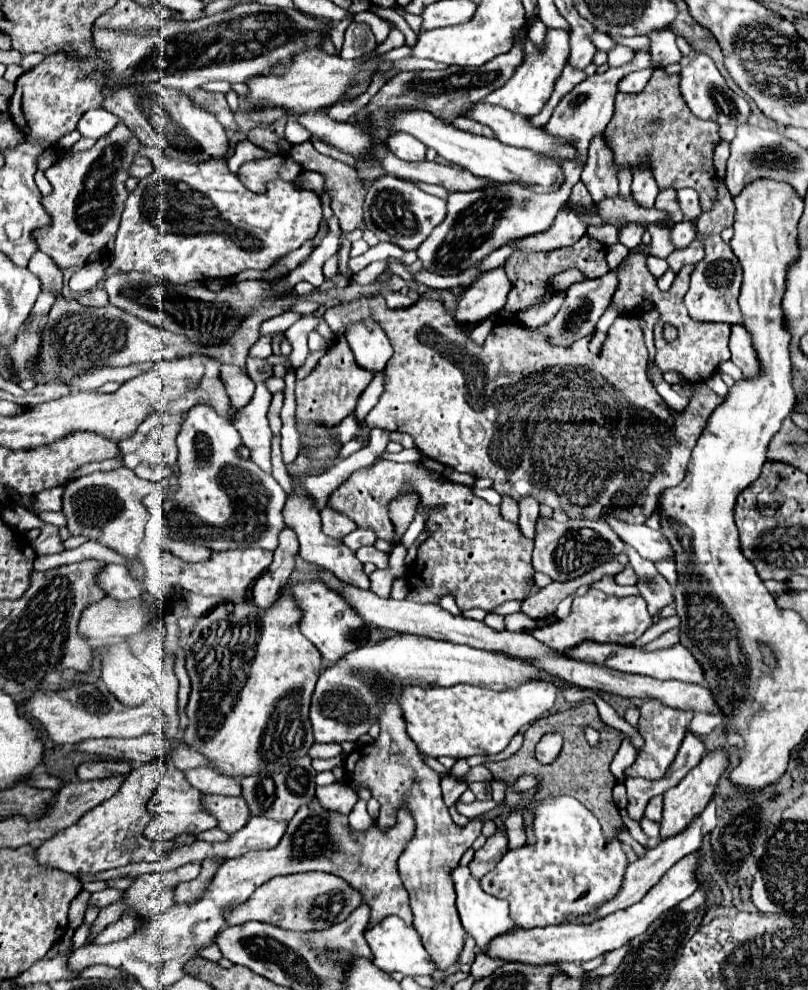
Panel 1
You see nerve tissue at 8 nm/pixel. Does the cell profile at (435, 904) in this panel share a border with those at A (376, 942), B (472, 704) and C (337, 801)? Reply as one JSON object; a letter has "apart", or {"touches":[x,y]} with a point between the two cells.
{"A":{"touches":[424,946]},"B":{"touches":[405,727]},"C":{"touches":[350,787]}}

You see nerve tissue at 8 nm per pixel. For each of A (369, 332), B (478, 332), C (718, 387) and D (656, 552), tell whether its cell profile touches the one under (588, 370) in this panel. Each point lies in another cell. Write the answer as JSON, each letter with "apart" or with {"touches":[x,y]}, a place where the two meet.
{"A":{"touches":[381,328]},"B":{"touches":[484,338]},"C":{"touches":[712,390]},"D":{"touches":[624,522]}}

